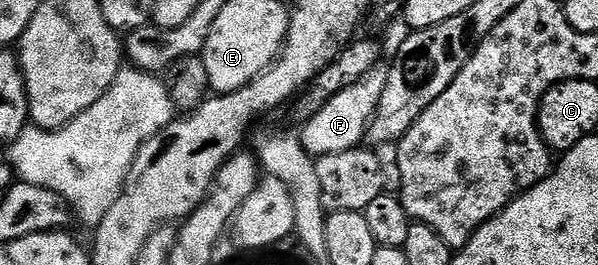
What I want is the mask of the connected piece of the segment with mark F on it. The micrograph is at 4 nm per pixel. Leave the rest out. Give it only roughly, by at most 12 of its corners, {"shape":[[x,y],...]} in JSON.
{"shape":[[388,69],[326,100],[299,131],[314,159],[358,149]]}

